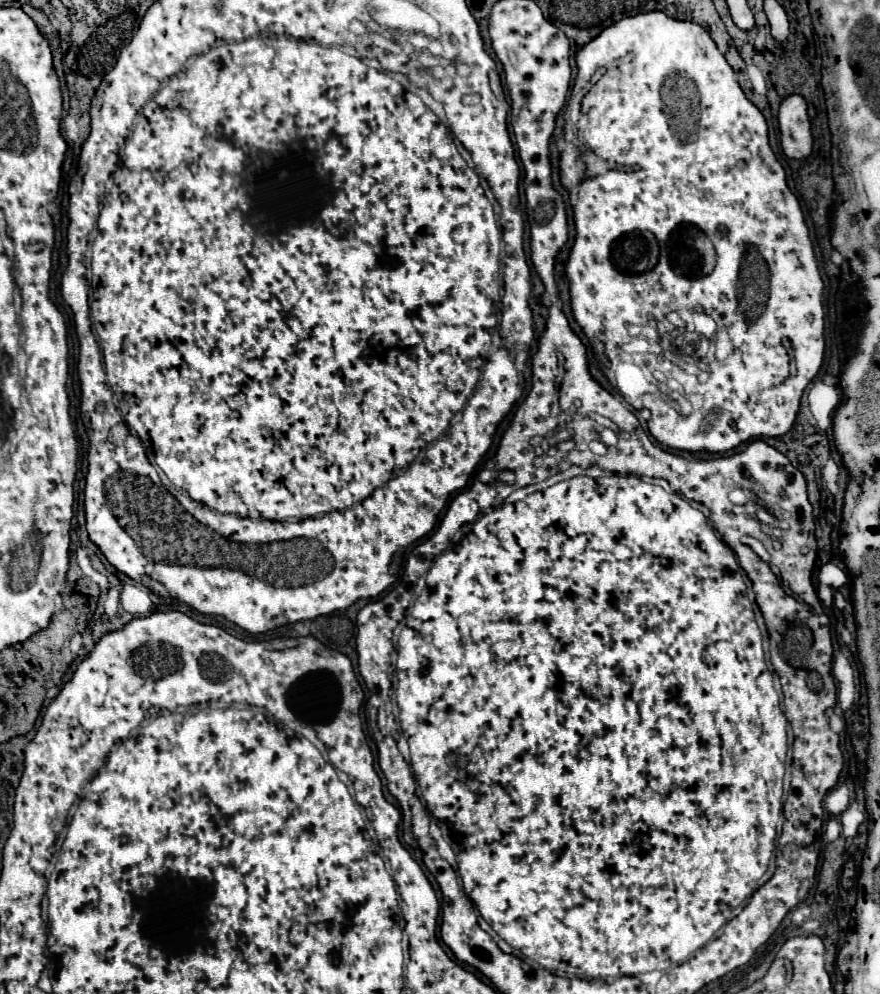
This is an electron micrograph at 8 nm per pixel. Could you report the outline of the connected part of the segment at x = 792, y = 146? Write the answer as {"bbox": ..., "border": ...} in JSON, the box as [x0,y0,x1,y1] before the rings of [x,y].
{"bbox":[779,94,813,158],"border":[[[791,94],[781,102],[779,132],[781,132],[781,148],[789,158],[807,158],[811,154],[813,136],[803,96]]]}

